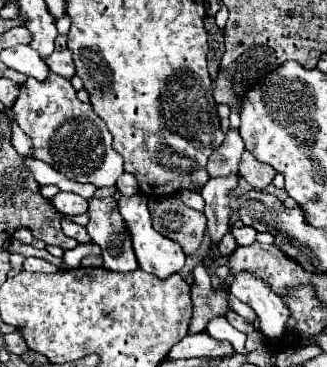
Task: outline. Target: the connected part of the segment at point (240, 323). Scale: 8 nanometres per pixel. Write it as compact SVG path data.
M229 311L225 315L228 322L238 331L248 335L255 330L254 326L249 323L245 318L241 317L233 311Z

